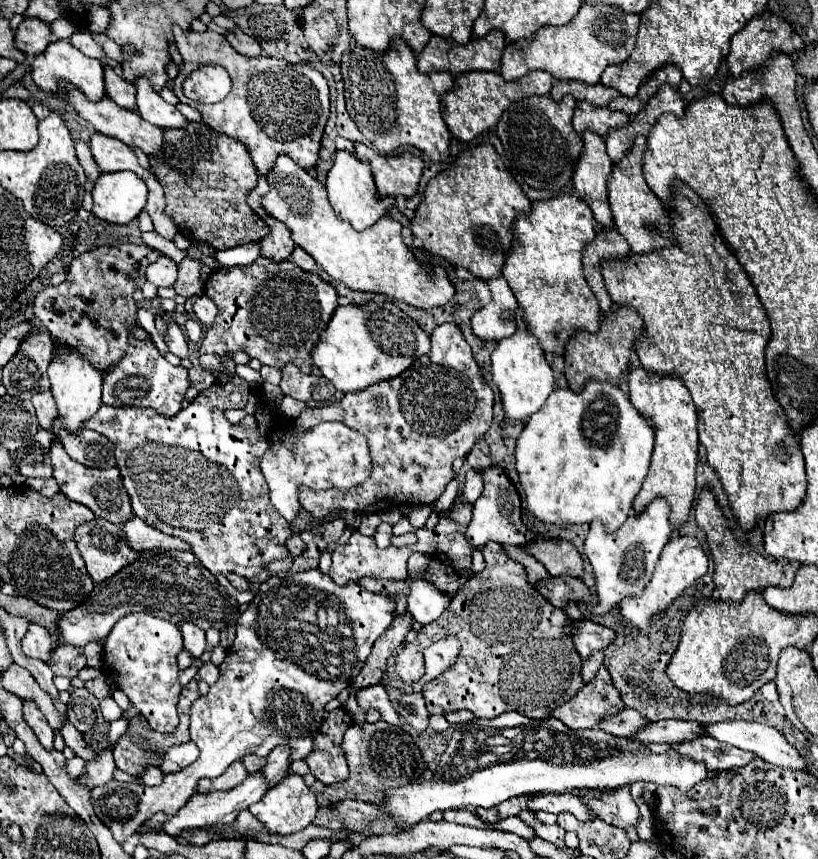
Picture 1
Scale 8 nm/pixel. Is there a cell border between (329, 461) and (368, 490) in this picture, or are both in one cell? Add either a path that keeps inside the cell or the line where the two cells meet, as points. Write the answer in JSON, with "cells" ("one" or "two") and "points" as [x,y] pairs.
{"cells":"two","points":[[369,456],[372,461],[372,469],[369,471],[368,479],[364,480],[359,486],[352,489],[332,488],[321,490]]}

